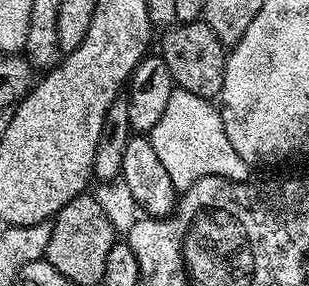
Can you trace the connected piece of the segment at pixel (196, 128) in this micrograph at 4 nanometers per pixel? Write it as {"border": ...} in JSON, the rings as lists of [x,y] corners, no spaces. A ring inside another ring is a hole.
{"border":[[[173,87],[170,102],[166,102],[166,110],[162,110],[162,118],[158,118],[158,126],[154,126],[150,139],[162,166],[166,166],[166,174],[170,174],[170,182],[178,190],[189,188],[198,178],[207,176],[249,179],[250,166],[230,146],[219,107],[211,100],[198,98],[198,94],[190,94],[190,90]]]}

